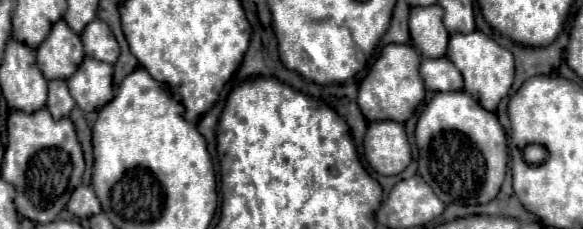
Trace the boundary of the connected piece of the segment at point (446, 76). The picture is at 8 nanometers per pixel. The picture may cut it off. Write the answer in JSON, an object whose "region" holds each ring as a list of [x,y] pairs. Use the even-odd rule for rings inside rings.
{"region":[[[446,57],[424,59],[420,65],[420,75],[428,91],[456,91],[462,89],[462,77],[456,65]]]}

